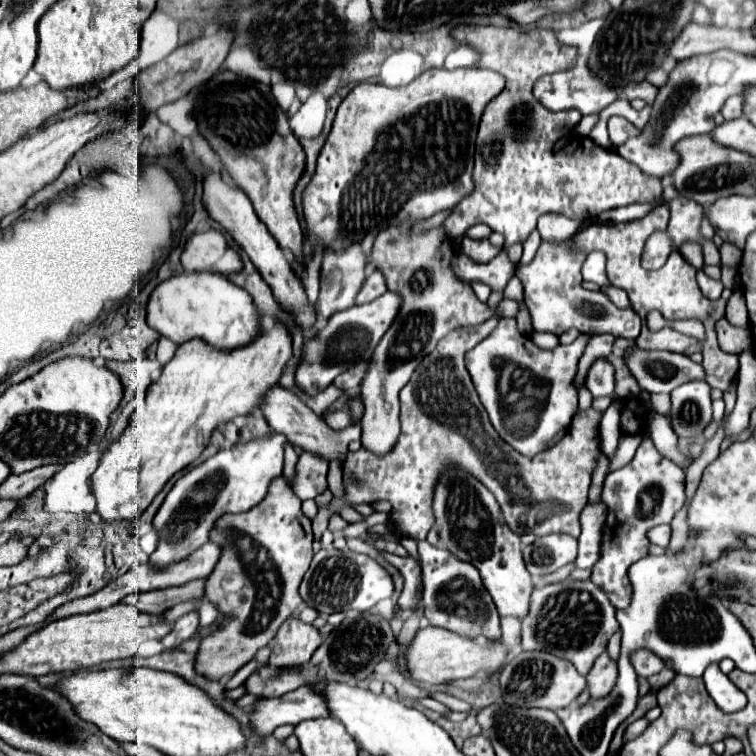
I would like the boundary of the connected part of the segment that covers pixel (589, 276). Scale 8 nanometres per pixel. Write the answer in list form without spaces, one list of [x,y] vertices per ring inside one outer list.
[[[592,251],[582,267],[582,277],[584,281],[592,281],[600,287],[610,285],[608,277],[606,277],[606,255],[602,251]]]

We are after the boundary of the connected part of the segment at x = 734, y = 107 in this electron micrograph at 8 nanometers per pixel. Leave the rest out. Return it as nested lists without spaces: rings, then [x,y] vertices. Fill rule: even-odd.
[[[734,95],[726,101],[726,105],[722,107],[722,115],[724,115],[724,119],[742,117],[742,99],[740,99],[740,95]]]

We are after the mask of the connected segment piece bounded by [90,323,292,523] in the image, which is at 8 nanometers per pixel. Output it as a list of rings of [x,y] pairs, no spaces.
[[[274,323],[272,329],[266,329],[266,325],[262,325],[260,335],[254,343],[250,343],[250,347],[236,349],[228,355],[212,351],[206,343],[200,343],[200,339],[182,343],[170,363],[164,365],[160,379],[148,387],[142,417],[130,419],[122,435],[114,443],[110,443],[110,447],[104,449],[98,467],[90,477],[90,493],[96,499],[96,513],[100,515],[100,519],[106,523],[136,521],[144,513],[144,509],[148,509],[152,499],[164,489],[168,479],[200,457],[200,453],[210,441],[212,431],[220,423],[228,423],[238,415],[250,415],[254,409],[260,407],[264,395],[274,385],[278,385],[282,369],[290,357],[292,345],[288,331],[282,323]]]

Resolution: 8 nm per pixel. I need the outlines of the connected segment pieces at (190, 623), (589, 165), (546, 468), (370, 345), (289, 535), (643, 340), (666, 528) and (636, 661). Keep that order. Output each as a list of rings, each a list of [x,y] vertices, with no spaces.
[[[190,611],[188,615],[182,615],[176,623],[174,623],[174,631],[172,635],[164,637],[164,649],[172,651],[176,647],[180,647],[184,641],[188,641],[198,629],[198,611]]]
[[[458,25],[450,33],[456,41],[480,53],[476,67],[492,69],[506,77],[506,87],[488,103],[480,119],[474,167],[476,187],[456,205],[444,223],[448,235],[456,239],[463,237],[474,224],[484,223],[504,235],[506,245],[504,251],[486,265],[486,271],[456,271],[460,279],[468,283],[482,281],[494,291],[504,291],[516,271],[508,261],[506,247],[522,243],[536,229],[542,213],[560,213],[584,221],[608,209],[662,201],[662,183],[658,179],[648,179],[634,163],[620,159],[614,149],[608,151],[589,137],[582,137],[578,142],[573,139],[560,151],[554,151],[554,143],[564,137],[570,123],[576,125],[580,121],[580,113],[552,113],[540,107],[540,101],[532,95],[532,87],[538,77],[554,73],[552,69],[568,69],[566,65],[574,65],[578,55],[576,47],[562,45],[554,31],[522,33],[518,27]]]
[[[488,319],[486,323],[472,327],[466,333],[464,329],[450,331],[438,343],[438,347],[422,359],[412,379],[408,381],[408,385],[400,391],[402,433],[400,433],[396,447],[386,457],[376,457],[362,447],[358,453],[348,455],[346,459],[344,487],[348,493],[348,501],[352,503],[370,503],[374,499],[390,501],[392,505],[390,523],[394,525],[398,535],[410,537],[414,541],[426,539],[426,533],[434,525],[432,491],[434,491],[436,479],[440,477],[440,471],[444,471],[444,467],[448,465],[456,465],[476,475],[476,479],[480,479],[496,495],[500,509],[504,513],[504,519],[516,535],[524,535],[524,533],[534,533],[534,535],[568,533],[572,537],[580,535],[580,513],[584,505],[588,503],[588,487],[592,483],[592,471],[600,455],[600,419],[604,411],[598,411],[594,407],[580,411],[572,421],[570,433],[558,445],[536,455],[534,459],[524,457],[518,451],[512,451],[512,447],[508,447],[508,443],[504,443],[498,437],[492,423],[488,421],[488,413],[484,405],[480,403],[478,393],[472,385],[470,373],[466,371],[466,365],[464,365],[464,353],[472,349],[476,343],[480,343],[486,335],[490,335],[496,327],[496,321],[500,319]]]
[[[386,291],[384,295],[380,295],[368,305],[354,305],[350,309],[344,309],[332,315],[328,325],[322,331],[318,331],[316,337],[304,343],[304,357],[296,371],[296,385],[308,395],[316,395],[320,389],[328,387],[334,381],[334,377],[354,367],[356,363],[370,359],[378,341],[382,339],[382,335],[388,331],[388,327],[396,319],[400,305],[402,305],[400,295]]]
[[[280,477],[272,481],[268,497],[258,507],[240,515],[224,515],[210,539],[220,543],[222,557],[206,583],[206,599],[220,607],[220,615],[230,615],[230,621],[216,635],[200,641],[194,669],[208,679],[222,679],[254,659],[256,651],[270,643],[282,621],[302,603],[298,589],[314,555],[312,523],[302,512],[302,501]]]
[[[642,325],[642,333],[636,339],[636,345],[642,349],[658,349],[658,351],[674,351],[684,353],[690,345],[700,343],[694,337],[686,337],[672,327],[662,327],[660,331],[650,331],[646,325]]]
[[[660,525],[660,527],[654,527],[648,531],[648,537],[654,545],[660,545],[660,547],[668,547],[670,543],[670,537],[672,537],[672,529],[670,525]]]
[[[648,649],[634,651],[630,655],[630,661],[632,661],[632,667],[636,669],[636,673],[640,677],[652,677],[652,675],[660,673],[666,667],[666,663],[660,657],[656,657],[656,653],[652,653]]]

